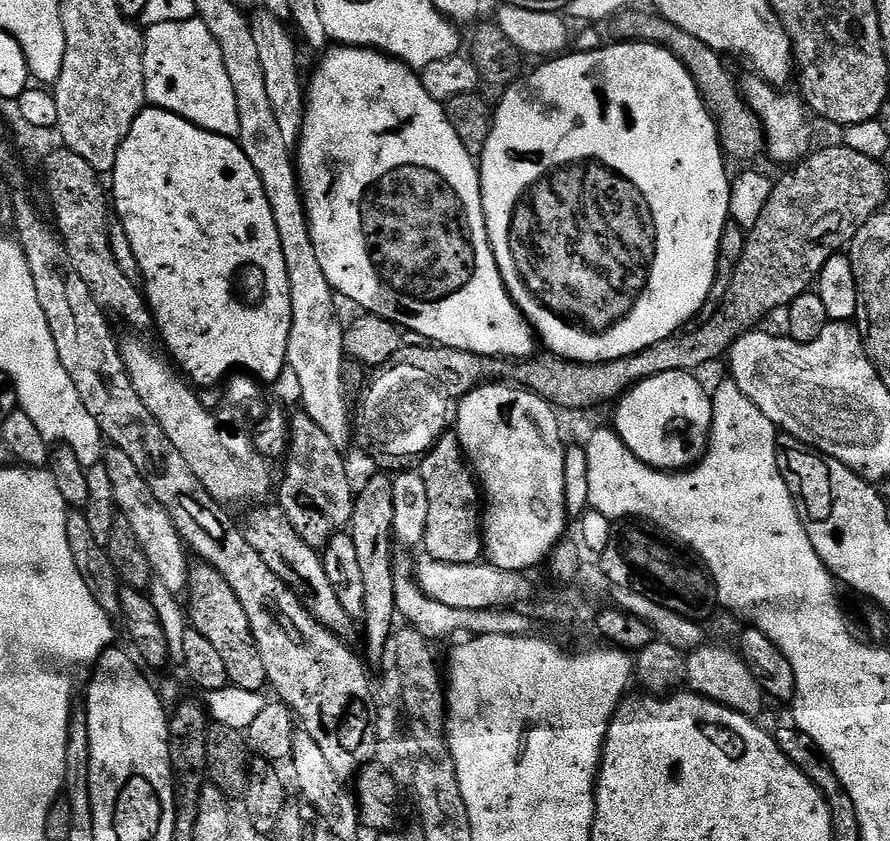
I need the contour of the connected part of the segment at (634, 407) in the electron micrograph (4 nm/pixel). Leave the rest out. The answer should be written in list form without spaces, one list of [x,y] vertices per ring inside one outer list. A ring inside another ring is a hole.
[[[671,372],[646,378],[629,388],[615,405],[611,427],[642,462],[664,472],[678,472],[699,464],[712,432],[712,396],[704,393],[690,372]]]

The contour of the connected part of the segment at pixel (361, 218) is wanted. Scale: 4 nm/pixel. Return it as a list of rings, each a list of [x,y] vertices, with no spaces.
[[[332,46],[323,53],[324,56],[320,60],[320,65],[316,68],[316,73],[312,76],[312,81],[306,84],[306,103],[304,106],[304,125],[302,126],[302,134],[298,151],[294,156],[294,163],[298,173],[298,187],[300,195],[304,198],[304,213],[308,215],[308,225],[310,226],[310,238],[314,242],[314,254],[318,254],[318,263],[321,264],[322,270],[326,273],[326,282],[330,282],[333,293],[345,296],[348,300],[353,300],[365,313],[381,316],[386,318],[390,323],[399,326],[401,329],[409,328],[412,332],[417,332],[421,336],[421,341],[431,342],[433,345],[441,348],[453,348],[454,350],[462,350],[463,352],[473,352],[475,356],[495,356],[497,358],[507,358],[509,360],[527,360],[537,355],[538,337],[532,331],[532,325],[528,319],[518,310],[518,306],[510,298],[510,294],[504,285],[502,274],[498,270],[498,262],[494,258],[494,250],[490,246],[490,238],[486,230],[486,218],[484,217],[484,207],[482,206],[482,190],[480,189],[480,169],[477,161],[466,150],[466,146],[462,146],[462,138],[458,138],[458,134],[454,134],[454,126],[450,126],[448,114],[445,105],[441,101],[430,98],[430,94],[426,94],[426,86],[422,86],[417,69],[408,67],[402,60],[396,59],[395,56],[388,56],[385,52],[378,52],[374,48],[354,48],[351,46]]]

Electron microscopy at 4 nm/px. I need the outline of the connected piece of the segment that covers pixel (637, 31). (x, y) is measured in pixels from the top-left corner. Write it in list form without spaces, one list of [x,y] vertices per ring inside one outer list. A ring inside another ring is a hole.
[[[628,10],[615,17],[614,25],[616,24],[616,32],[620,35],[617,37],[624,42],[658,44],[662,48],[670,49],[683,62],[702,94],[704,105],[716,122],[716,128],[720,131],[720,147],[729,161],[756,160],[760,155],[763,157],[766,152],[766,141],[760,116],[754,114],[754,110],[748,105],[738,83],[738,76],[736,80],[735,74],[724,65],[725,57],[710,46],[706,46],[706,42],[698,42],[694,34],[686,34],[686,30],[675,28],[655,11],[636,11]]]

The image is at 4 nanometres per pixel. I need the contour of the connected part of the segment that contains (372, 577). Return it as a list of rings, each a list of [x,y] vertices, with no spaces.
[[[372,476],[364,485],[359,485],[352,505],[352,522],[350,535],[354,542],[358,563],[362,569],[362,582],[366,589],[366,610],[362,627],[364,627],[364,644],[368,647],[369,661],[376,660],[384,651],[389,651],[390,641],[394,636],[394,625],[398,620],[396,595],[394,594],[394,486],[393,477]]]

